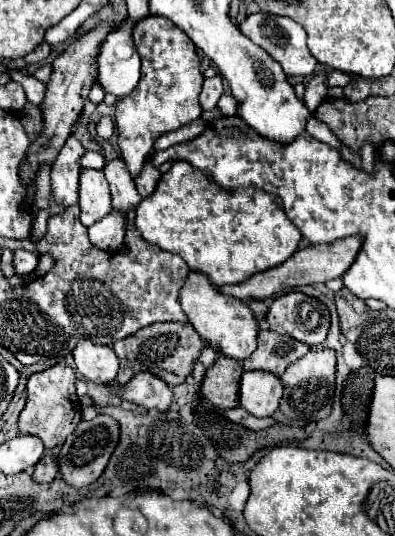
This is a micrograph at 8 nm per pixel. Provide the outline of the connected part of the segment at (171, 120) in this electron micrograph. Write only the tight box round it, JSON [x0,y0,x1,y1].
[115,16,203,178]

